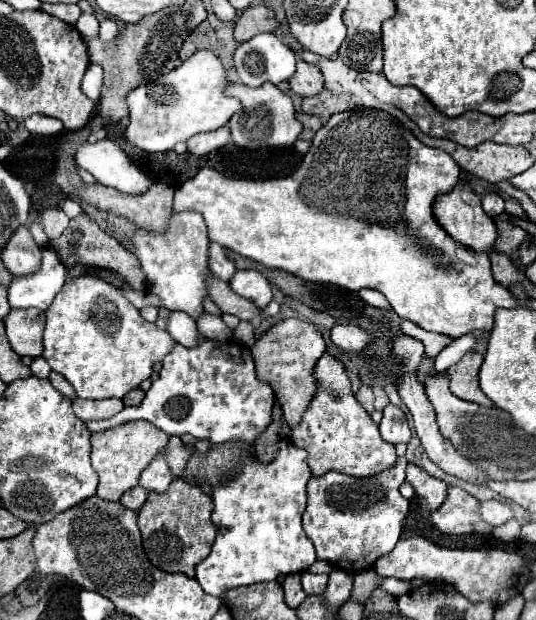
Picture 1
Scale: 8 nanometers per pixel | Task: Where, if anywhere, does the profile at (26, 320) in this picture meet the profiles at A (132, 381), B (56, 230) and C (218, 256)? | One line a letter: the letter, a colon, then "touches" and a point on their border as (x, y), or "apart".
A: touches (42, 333)
B: apart
C: apart

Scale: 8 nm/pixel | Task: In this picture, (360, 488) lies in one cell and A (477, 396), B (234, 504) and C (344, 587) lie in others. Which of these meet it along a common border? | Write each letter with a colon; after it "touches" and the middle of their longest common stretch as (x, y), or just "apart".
A: apart
B: touches (302, 522)
C: touches (343, 570)

